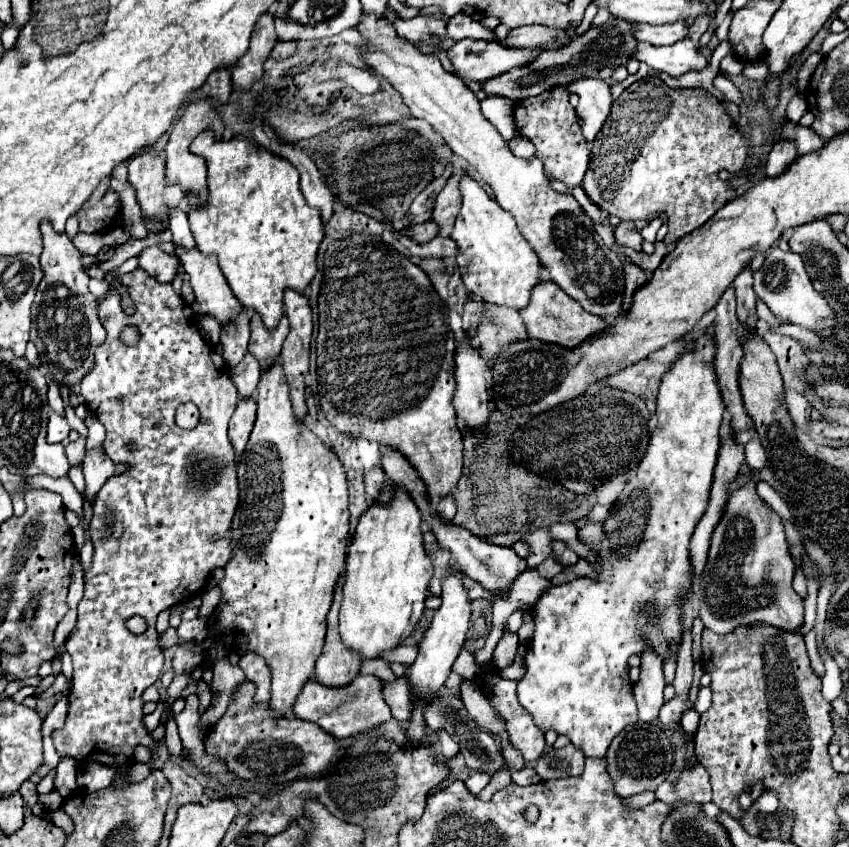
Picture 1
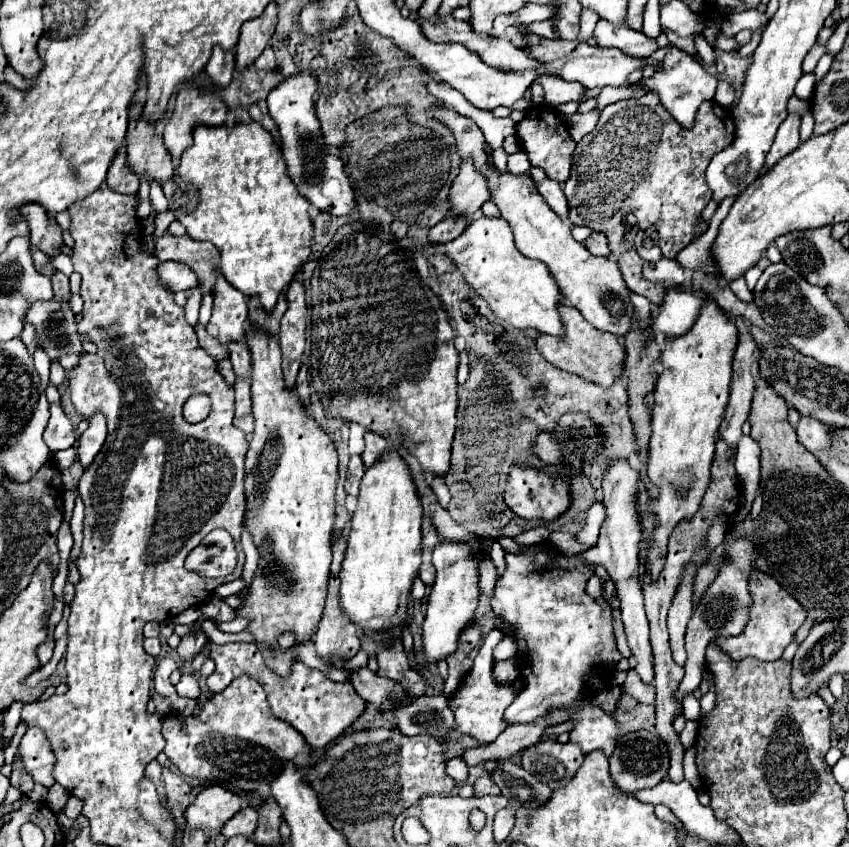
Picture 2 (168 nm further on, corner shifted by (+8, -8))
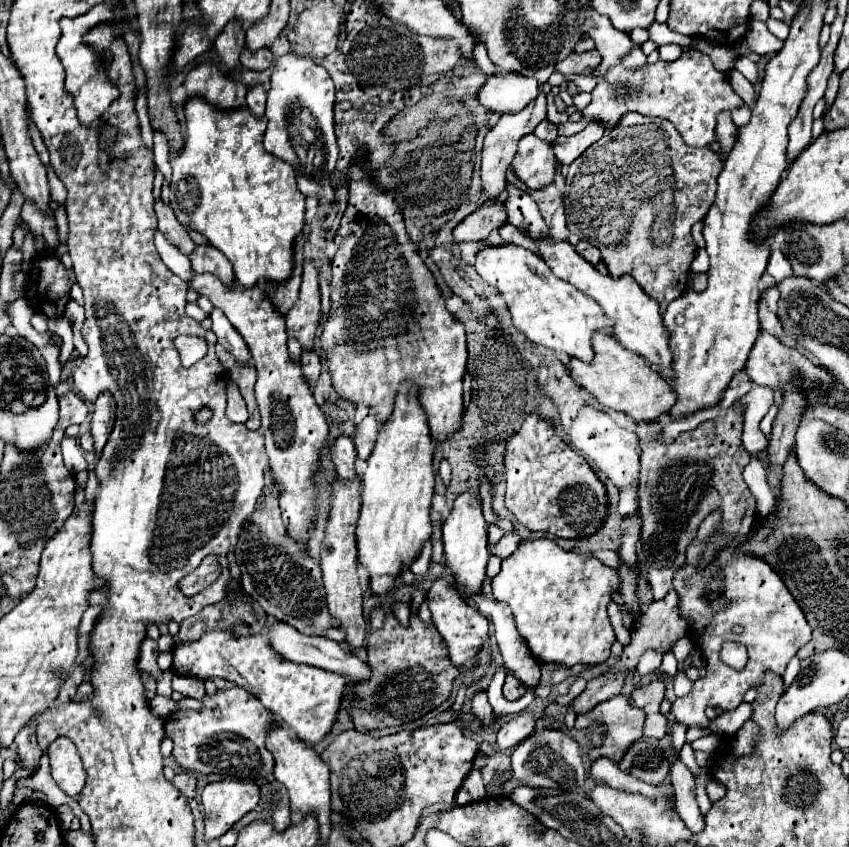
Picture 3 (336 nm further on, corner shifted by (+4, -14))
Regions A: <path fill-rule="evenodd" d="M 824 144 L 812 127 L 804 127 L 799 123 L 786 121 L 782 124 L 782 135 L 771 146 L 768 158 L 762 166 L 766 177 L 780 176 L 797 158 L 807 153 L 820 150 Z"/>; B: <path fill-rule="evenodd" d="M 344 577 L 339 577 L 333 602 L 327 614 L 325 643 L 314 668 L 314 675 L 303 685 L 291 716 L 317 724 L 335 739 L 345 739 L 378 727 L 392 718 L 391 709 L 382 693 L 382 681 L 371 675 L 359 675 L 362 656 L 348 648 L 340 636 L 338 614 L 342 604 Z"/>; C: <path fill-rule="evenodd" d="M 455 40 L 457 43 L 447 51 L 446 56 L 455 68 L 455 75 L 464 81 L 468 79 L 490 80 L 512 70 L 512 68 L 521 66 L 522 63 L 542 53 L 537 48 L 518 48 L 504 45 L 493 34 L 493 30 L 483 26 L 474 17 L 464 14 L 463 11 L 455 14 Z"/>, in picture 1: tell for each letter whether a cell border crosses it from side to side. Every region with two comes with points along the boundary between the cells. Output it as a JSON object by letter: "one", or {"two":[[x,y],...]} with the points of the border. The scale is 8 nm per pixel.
{"A":{"two":[[780,139],[783,137],[792,139],[795,142],[797,154]]},"B":{"two":[[313,675],[321,683],[329,686],[342,685],[358,675]]},"C":{"two":[[457,41],[467,37],[470,39],[500,42]]}}

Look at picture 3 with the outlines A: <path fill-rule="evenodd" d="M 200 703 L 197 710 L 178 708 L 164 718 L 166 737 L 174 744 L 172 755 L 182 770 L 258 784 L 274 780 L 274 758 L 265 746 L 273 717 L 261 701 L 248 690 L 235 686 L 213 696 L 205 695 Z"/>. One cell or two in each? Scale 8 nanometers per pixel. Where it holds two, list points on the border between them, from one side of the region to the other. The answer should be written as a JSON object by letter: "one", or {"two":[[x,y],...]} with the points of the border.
{"A":"one"}

